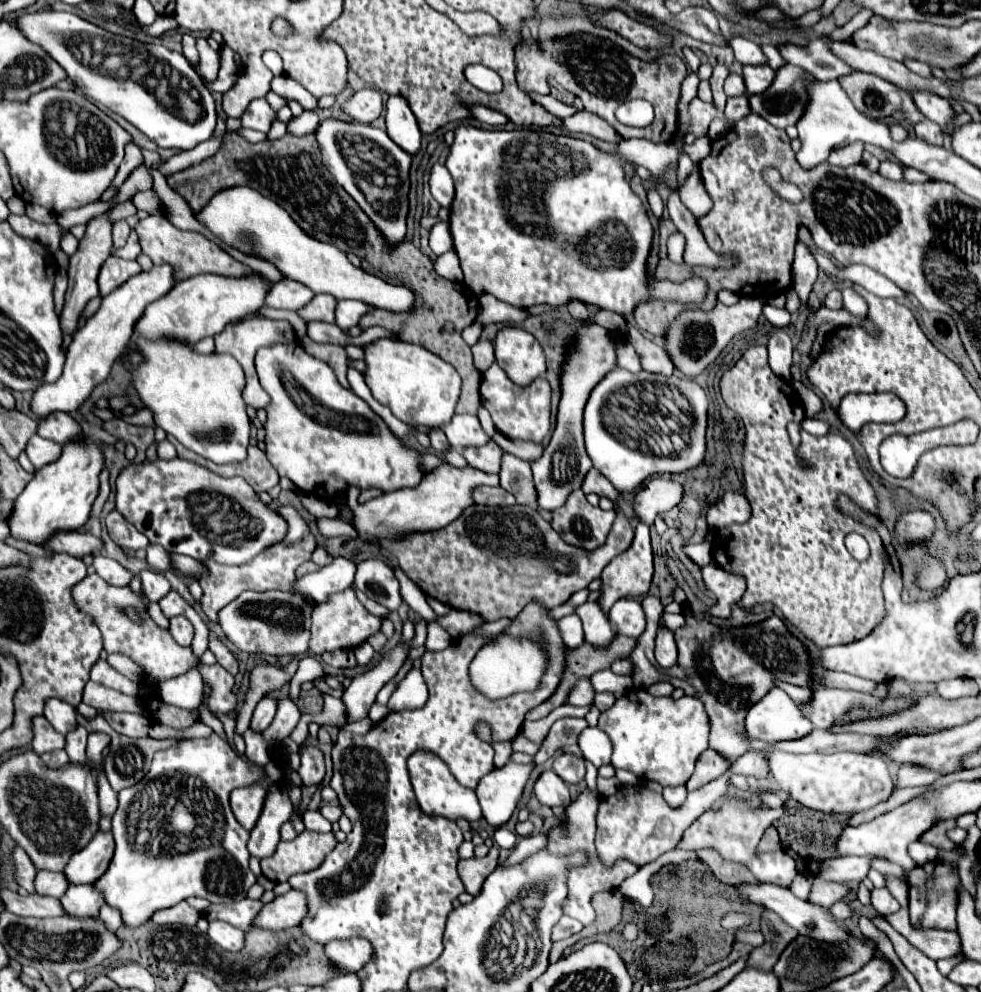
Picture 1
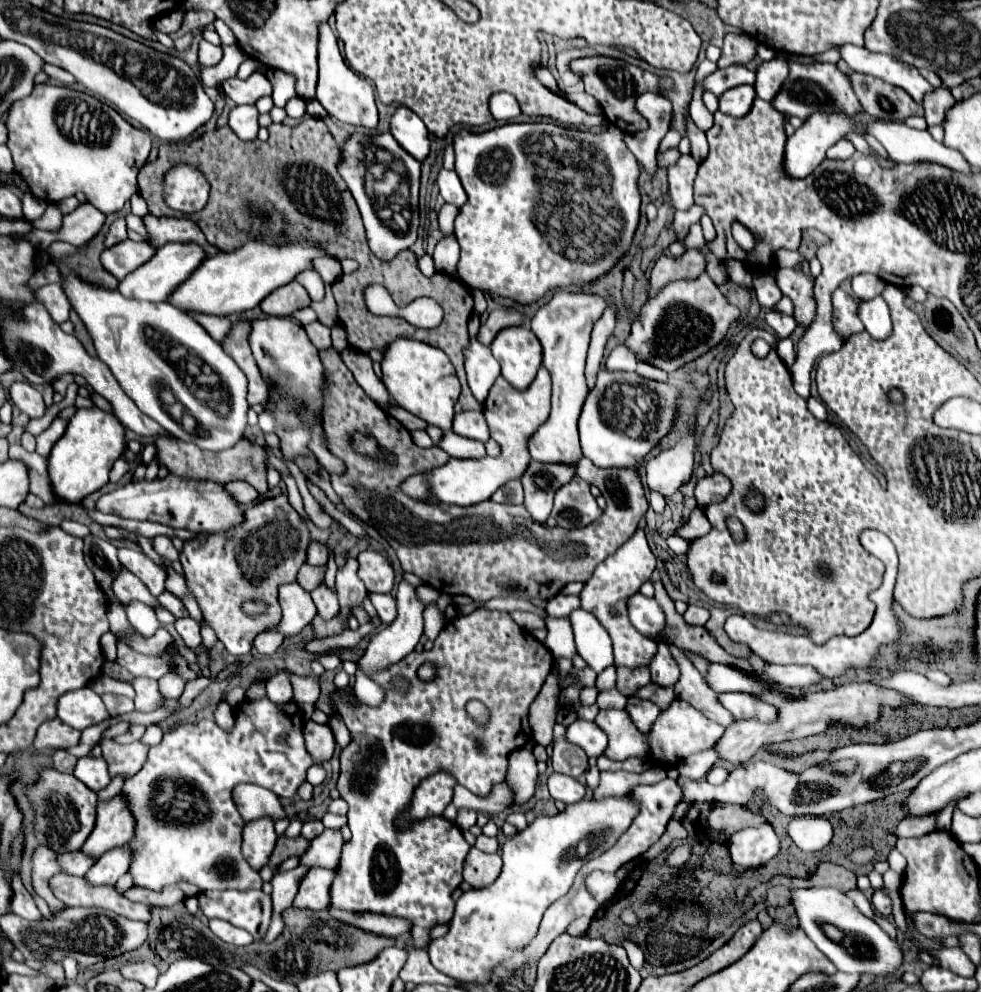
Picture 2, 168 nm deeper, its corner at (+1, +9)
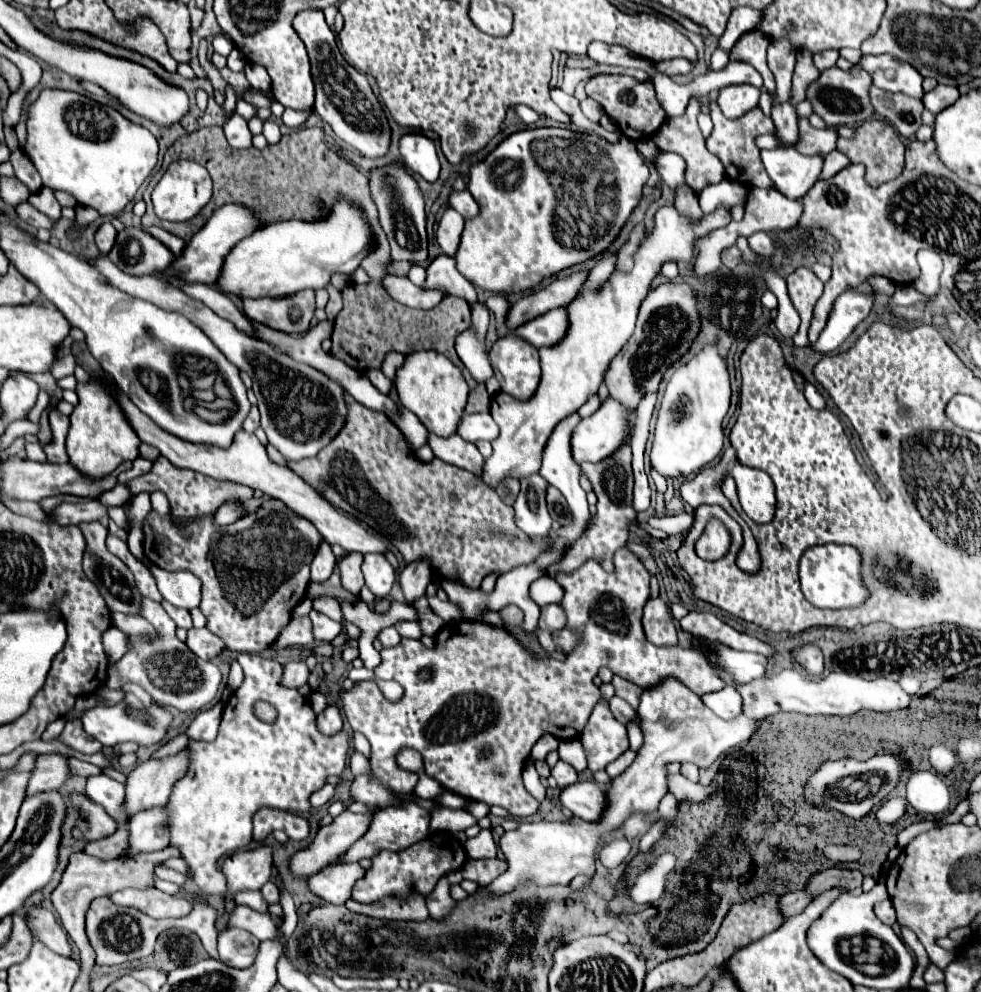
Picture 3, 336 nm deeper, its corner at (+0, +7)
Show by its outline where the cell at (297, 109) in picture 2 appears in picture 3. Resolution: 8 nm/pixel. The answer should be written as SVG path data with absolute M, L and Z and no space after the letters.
M285 108L285 112L283 112L283 116L281 116L281 120L283 120L283 124L285 126L289 126L289 128L299 128L299 126L303 126L305 122L307 122L307 118L311 116L311 112L307 112L307 110L293 110L293 108Z

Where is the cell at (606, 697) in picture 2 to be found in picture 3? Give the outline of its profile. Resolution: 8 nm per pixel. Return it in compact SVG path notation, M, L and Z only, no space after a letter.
M613 696L611 700L609 700L609 710L613 712L613 716L619 720L619 722L629 722L633 716L635 716L635 710L625 702L625 700L621 700L621 698L617 698L617 696Z

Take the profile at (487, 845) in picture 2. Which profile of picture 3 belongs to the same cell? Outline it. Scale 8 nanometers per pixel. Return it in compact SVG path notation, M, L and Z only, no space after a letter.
M481 830L475 838L467 838L465 852L469 858L493 858L497 856L497 842L491 830Z

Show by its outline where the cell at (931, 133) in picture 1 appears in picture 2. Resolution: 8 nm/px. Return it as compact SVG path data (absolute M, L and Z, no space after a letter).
M944 86L928 92L924 96L924 110L926 110L926 122L928 126L936 126L944 122L944 114L950 106L954 106L956 100Z

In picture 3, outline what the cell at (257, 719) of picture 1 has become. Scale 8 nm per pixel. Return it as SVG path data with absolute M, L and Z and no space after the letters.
M289 662L283 666L283 676L281 676L281 686L285 688L295 688L299 690L301 686L307 684L309 678L309 668L305 666L305 662Z

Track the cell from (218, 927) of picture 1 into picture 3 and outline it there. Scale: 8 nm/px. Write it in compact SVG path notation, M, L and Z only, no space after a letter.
M225 928L219 932L221 962L233 968L249 968L255 962L259 940L239 928Z

